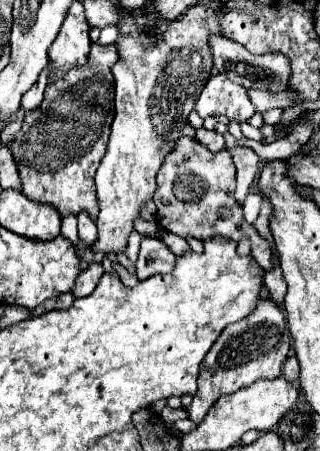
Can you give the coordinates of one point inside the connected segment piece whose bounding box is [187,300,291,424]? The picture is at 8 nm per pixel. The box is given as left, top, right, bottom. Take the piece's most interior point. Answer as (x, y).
(256, 347)

